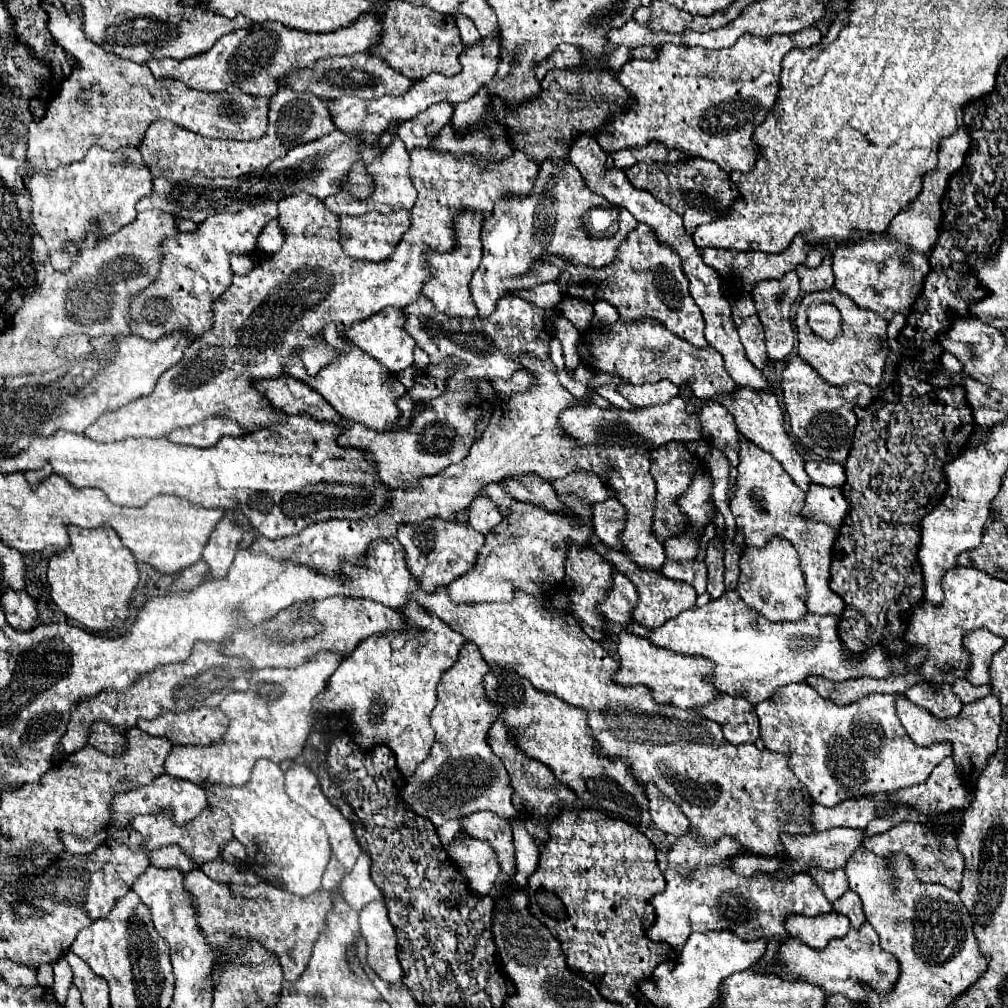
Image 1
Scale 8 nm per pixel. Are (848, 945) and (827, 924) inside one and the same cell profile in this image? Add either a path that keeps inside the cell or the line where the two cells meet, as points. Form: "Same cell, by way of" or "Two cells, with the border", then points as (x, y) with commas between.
Two cells, with the border (788, 939), (799, 939), (815, 950), (822, 950), (831, 940), (842, 938), (852, 927)

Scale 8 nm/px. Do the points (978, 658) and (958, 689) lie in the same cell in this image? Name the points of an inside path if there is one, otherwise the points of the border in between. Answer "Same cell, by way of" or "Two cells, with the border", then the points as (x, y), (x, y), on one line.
Two cells, with the border (965, 679), (966, 681), (969, 681), (971, 684), (974, 684), (975, 686), (982, 686), (990, 683)

